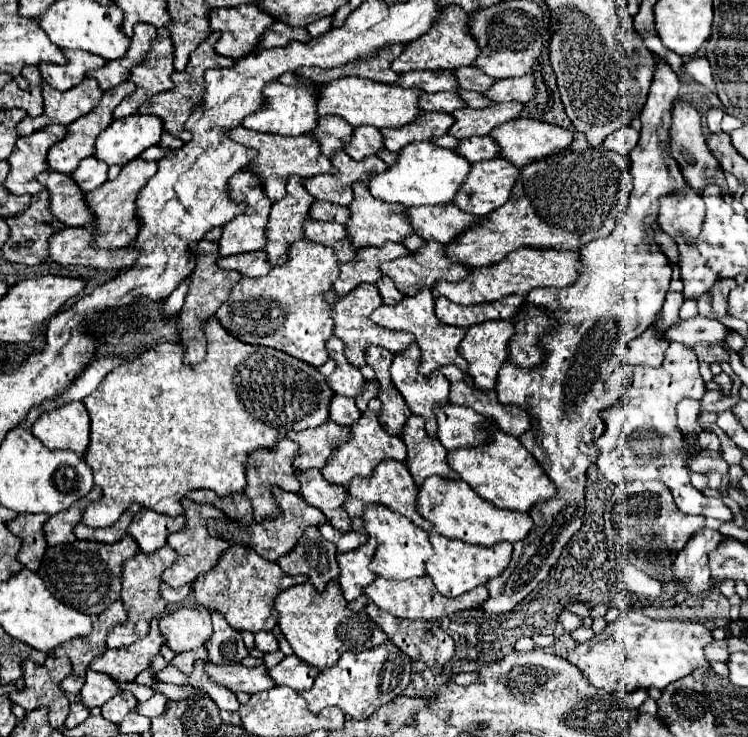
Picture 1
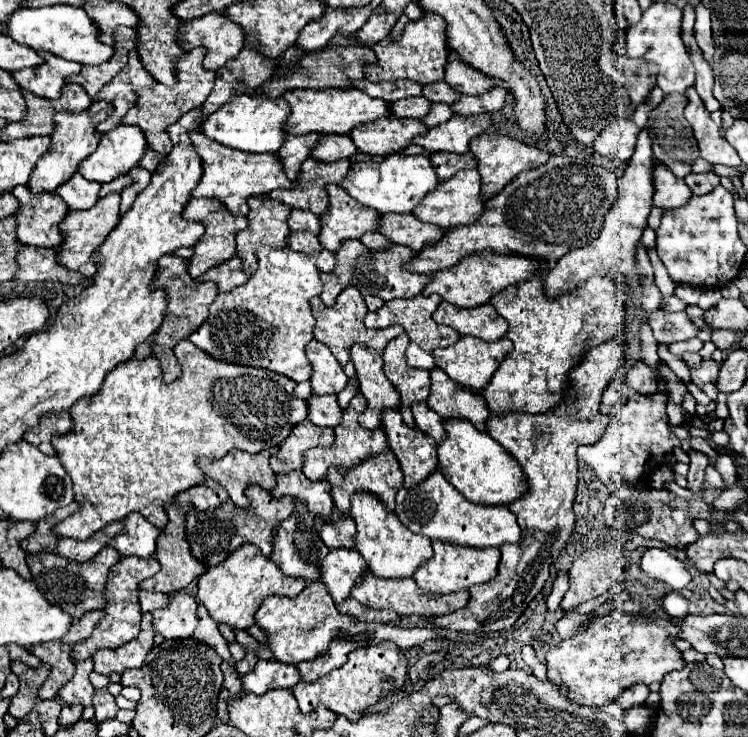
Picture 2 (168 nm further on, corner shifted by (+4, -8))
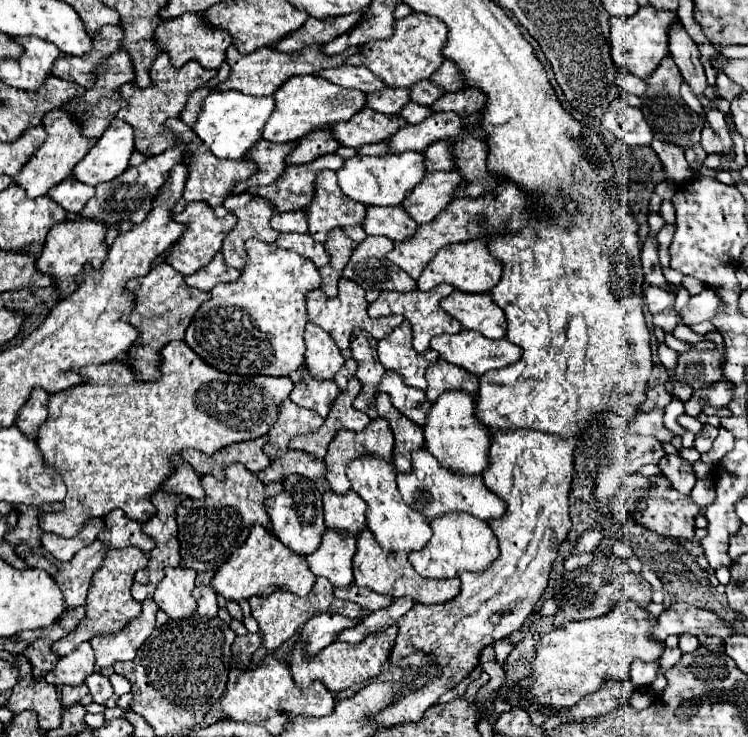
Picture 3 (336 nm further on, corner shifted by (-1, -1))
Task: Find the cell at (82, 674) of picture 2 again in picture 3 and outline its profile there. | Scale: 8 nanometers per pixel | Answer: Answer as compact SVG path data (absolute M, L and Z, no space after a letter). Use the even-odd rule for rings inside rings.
M83 642L69 656L63 656L61 660L57 660L55 668L47 672L45 680L57 688L63 684L79 686L93 672L93 666L95 666L93 648L89 642Z

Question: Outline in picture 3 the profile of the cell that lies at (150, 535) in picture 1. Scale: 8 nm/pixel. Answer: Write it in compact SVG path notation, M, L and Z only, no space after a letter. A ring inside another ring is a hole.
M111 510L103 518L103 522L105 522L105 526L103 526L101 534L97 536L97 540L101 544L111 546L111 548L135 546L145 554L149 554L153 550L153 540L141 532L141 522L127 520L121 510Z

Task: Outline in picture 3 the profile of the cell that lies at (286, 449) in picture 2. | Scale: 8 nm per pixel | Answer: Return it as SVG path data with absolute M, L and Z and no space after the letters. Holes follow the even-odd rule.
M291 400L281 402L281 410L277 422L273 422L273 430L269 430L269 442L263 446L269 458L281 456L289 448L289 440L301 434L309 434L321 426L323 418L307 408L293 404Z

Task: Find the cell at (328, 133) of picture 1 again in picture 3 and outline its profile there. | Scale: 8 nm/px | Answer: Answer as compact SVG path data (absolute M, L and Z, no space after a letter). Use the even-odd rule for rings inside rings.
M267 140L257 142L257 146L253 146L253 150L249 150L249 154L245 154L245 158L249 158L251 162L257 162L257 174L253 174L253 178L239 182L237 190L233 190L233 194L241 194L245 192L249 186L267 186L273 184L285 170L285 156L289 154L289 150L293 150L295 142L287 142L287 144L273 144Z

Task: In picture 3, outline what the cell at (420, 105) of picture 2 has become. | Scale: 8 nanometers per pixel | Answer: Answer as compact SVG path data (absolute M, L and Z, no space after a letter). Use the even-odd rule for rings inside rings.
M389 86L385 90L365 96L365 106L383 114L397 114L401 106L405 106L407 102L409 102L409 90L389 88Z

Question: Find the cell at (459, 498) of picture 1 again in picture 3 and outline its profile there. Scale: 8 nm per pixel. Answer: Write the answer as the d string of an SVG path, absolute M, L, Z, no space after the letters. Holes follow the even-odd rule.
M425 448L413 452L413 470L409 474L397 474L397 486L403 500L427 520L435 520L447 512L469 512L487 522L501 518L507 510L507 504L487 490L481 476L457 476L455 472L445 470Z

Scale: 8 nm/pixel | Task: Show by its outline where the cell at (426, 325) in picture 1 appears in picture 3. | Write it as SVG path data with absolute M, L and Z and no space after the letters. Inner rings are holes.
M441 284L435 286L429 292L421 292L421 290L413 290L413 292L381 292L381 296L369 304L369 316L371 318L381 318L381 316L389 316L389 314L403 314L411 326L413 326L413 346L417 352L423 352L429 348L429 340L433 336L439 334L457 334L461 330L461 324L451 318L447 312L443 312L443 308L439 306L439 302L449 296L453 292L451 284Z

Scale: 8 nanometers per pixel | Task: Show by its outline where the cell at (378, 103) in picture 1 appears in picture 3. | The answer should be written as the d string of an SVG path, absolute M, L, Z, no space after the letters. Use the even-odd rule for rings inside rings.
M317 76L289 78L283 86L277 88L277 94L273 94L273 100L275 100L275 110L269 116L269 122L265 122L265 130L261 132L261 138L269 142L279 142L279 144L295 142L315 128L325 128L327 124L345 122L355 112L365 108L365 94L361 90L341 88Z

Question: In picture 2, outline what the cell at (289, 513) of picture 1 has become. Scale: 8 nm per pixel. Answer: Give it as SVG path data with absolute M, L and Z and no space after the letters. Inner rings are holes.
M250 485L246 489L248 499L252 501L250 509L240 509L232 501L226 501L222 507L216 511L190 511L186 519L186 529L188 529L188 543L192 547L192 555L202 561L208 567L214 567L222 563L234 549L240 545L252 543L262 549L266 557L272 553L274 545L274 531L280 527L280 521L288 519L290 513L294 513L295 505L291 497L274 499L270 493L258 485Z

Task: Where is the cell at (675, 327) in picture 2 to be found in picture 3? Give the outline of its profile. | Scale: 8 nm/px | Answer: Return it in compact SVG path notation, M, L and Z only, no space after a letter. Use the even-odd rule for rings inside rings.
M645 286L645 302L651 314L661 312L663 308L669 308L675 304L675 296L671 292L665 292L663 288L655 288L655 286Z

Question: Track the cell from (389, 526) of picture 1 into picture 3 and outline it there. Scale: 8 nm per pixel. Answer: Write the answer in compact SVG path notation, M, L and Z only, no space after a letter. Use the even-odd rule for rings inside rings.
M365 454L357 456L347 466L347 476L351 480L351 488L365 500L367 504L367 528L375 534L377 542L387 552L411 552L421 550L429 538L431 538L431 526L423 518L423 514L417 514L417 510L409 508L395 484L395 468L391 462L381 460L377 454Z

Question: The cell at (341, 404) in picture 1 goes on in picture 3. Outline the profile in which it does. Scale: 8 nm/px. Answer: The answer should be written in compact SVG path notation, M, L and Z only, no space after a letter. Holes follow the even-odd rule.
M303 364L303 380L295 382L293 390L291 390L291 402L295 402L297 406L309 408L313 412L317 412L321 418L325 418L329 414L329 408L333 404L333 400L339 396L339 388L333 380L317 380L309 374L309 370Z

